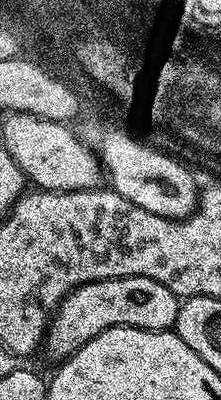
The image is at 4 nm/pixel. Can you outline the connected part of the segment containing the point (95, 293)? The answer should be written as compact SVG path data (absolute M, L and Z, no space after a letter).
M129 276L128 278L110 278L100 282L90 282L84 286L78 286L72 294L67 294L49 318L45 350L48 350L58 360L66 360L77 353L81 347L93 336L105 332L109 328L128 326L129 328L141 328L142 330L171 330L177 320L177 312L181 300L165 284L157 284L157 280L149 280L145 276Z

